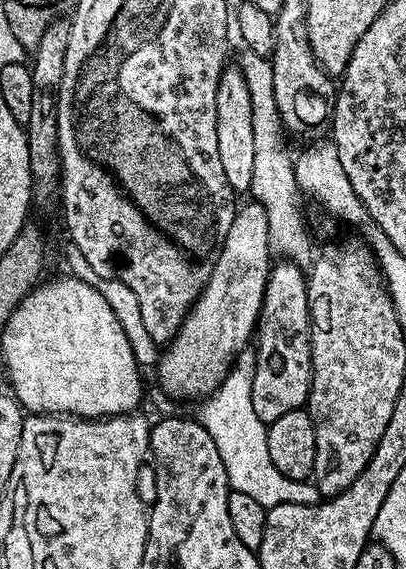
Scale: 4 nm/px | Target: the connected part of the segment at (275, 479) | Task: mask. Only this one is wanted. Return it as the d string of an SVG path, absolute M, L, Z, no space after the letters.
M256 349L239 351L219 389L200 403L199 420L203 428L211 432L215 448L219 448L219 457L223 460L232 489L247 492L247 496L259 500L259 504L266 508L279 504L315 504L319 495L312 481L296 482L285 478L283 472L271 464L271 455L267 452L267 423L255 416L255 408L251 404L251 384L256 363Z

